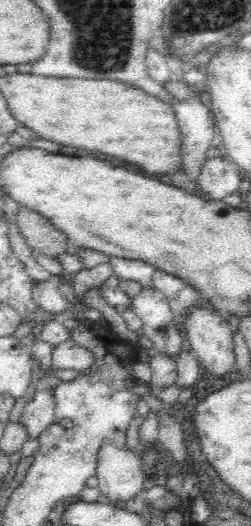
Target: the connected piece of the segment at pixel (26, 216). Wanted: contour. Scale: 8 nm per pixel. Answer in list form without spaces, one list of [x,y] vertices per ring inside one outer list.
[[[22,205],[16,218],[19,232],[35,254],[57,258],[70,246],[69,236],[39,211]]]

